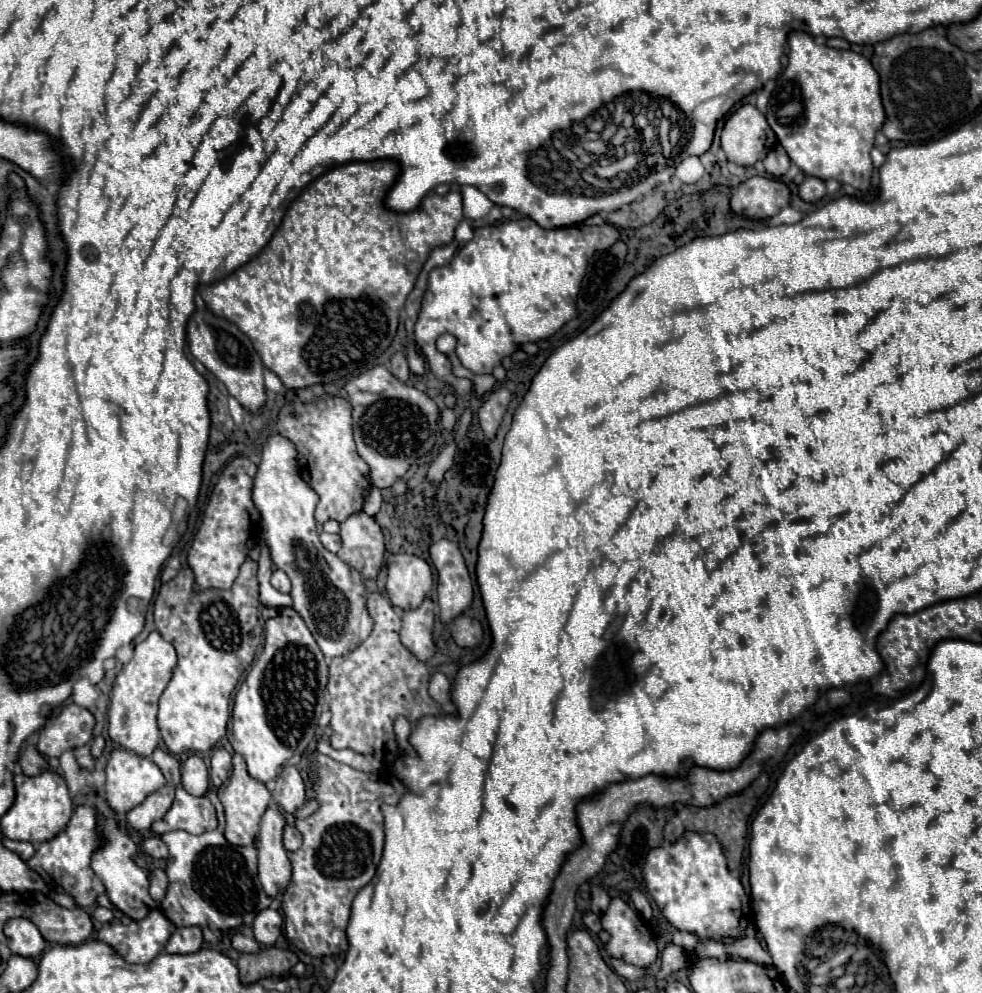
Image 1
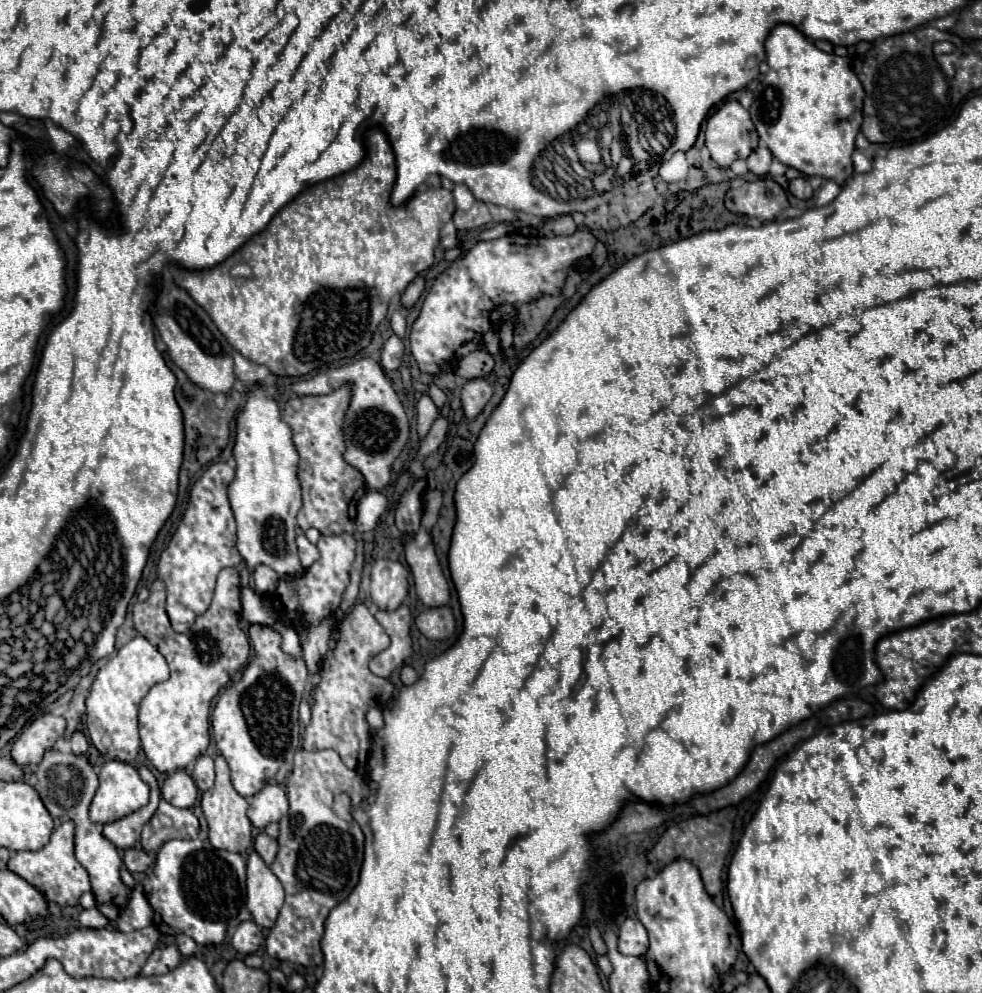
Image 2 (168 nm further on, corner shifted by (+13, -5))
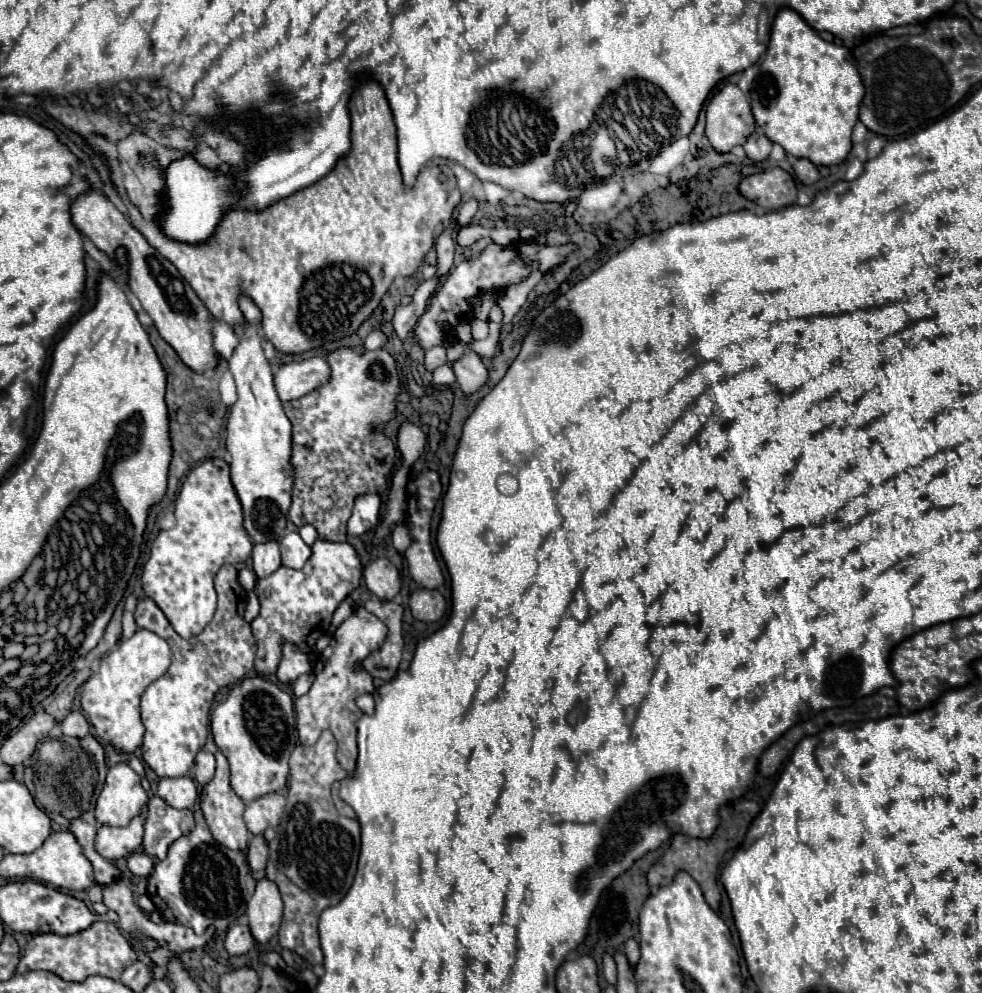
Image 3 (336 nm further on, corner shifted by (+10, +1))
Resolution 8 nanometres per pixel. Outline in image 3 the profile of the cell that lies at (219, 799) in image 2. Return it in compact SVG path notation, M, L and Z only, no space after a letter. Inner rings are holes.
M215 752L215 758L217 758L215 776L213 776L213 780L201 792L201 810L203 810L203 816L205 816L207 824L209 824L209 830L213 832L213 838L219 844L225 844L229 850L247 852L247 834L249 832L247 832L245 822L243 822L245 804L233 792L233 788L229 786L229 762L227 762L227 758L221 752Z

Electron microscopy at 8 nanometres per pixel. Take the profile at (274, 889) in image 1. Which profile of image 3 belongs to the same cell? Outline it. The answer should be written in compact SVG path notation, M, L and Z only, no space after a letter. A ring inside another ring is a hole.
M259 880L253 898L247 906L249 928L259 944L267 944L279 930L283 916L283 902L277 886L269 880Z

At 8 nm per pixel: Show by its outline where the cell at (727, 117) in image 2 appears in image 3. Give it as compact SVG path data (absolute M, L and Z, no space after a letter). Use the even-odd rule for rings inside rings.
M723 84L707 108L707 138L717 152L729 152L733 146L743 144L755 130L751 104L737 84Z

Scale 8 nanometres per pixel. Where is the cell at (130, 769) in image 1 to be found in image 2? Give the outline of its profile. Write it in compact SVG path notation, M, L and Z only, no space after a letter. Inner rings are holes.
M108 760L102 768L100 768L100 786L94 794L94 800L90 804L90 820L92 822L100 822L100 824L106 824L106 822L114 822L142 806L146 806L148 802L148 796L150 796L150 786L140 778L138 770L126 762L120 762L120 760Z

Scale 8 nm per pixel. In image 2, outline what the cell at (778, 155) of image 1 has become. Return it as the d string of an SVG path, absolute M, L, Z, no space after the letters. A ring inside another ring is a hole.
M758 146L758 150L754 150L746 160L750 172L756 176L766 176L770 170L770 162L772 162L772 154L766 146Z

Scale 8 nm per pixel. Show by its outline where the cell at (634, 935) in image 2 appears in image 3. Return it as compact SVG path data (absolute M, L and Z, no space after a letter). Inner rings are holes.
M631 938L631 940L627 940L627 944L625 944L623 952L625 952L625 956L627 956L629 966L631 966L631 968L635 968L635 966L637 966L637 962L639 962L639 958L641 958L641 954L639 954L639 944Z

